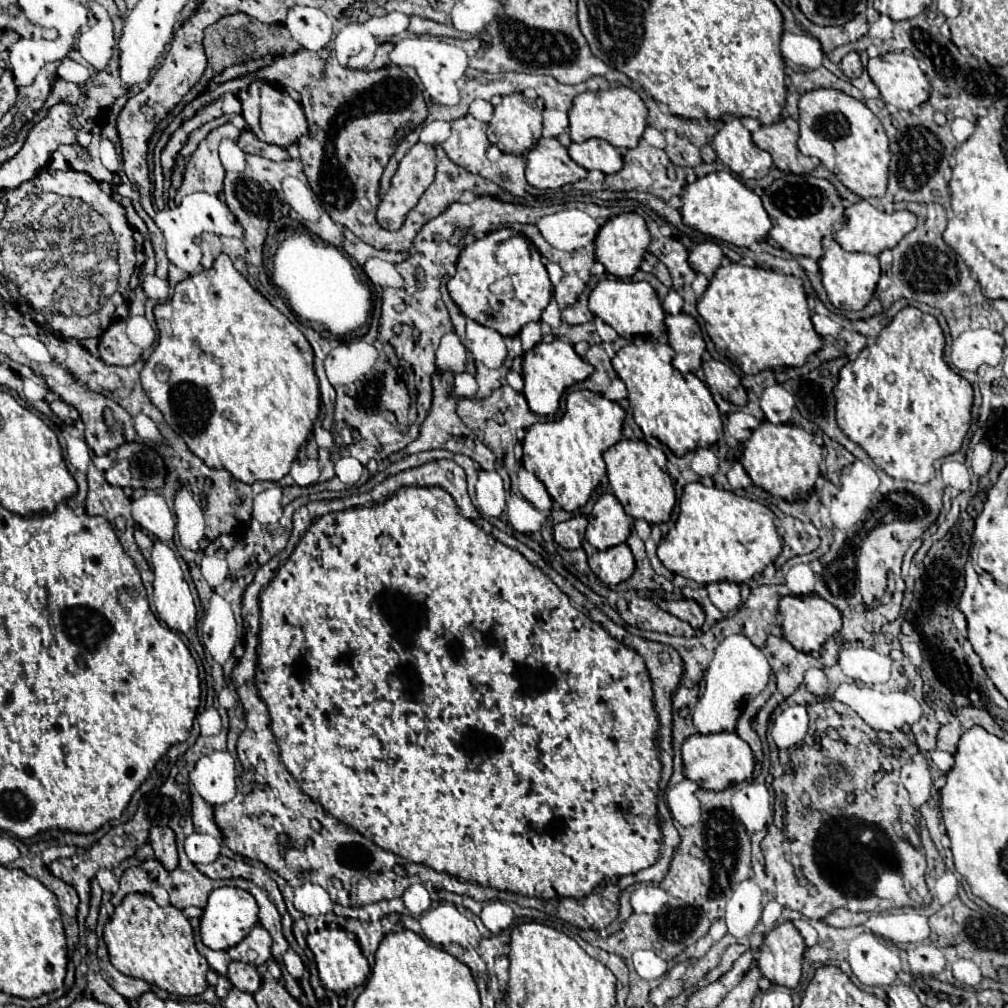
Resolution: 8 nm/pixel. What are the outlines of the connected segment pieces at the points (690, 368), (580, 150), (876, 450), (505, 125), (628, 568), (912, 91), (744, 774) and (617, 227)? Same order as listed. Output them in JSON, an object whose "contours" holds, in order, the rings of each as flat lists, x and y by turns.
{"contours":[[[685,312,665,316,669,346,675,350,673,366,679,372,695,372,701,366,701,354,705,352,705,340,697,320]],[[591,138,581,144,573,142,567,150,571,158,585,170,599,170,603,174,615,174,623,168,621,152,601,138]],[[905,306,879,332,873,344,865,346,855,360,847,362,839,370,839,382,833,388,837,426,895,480,911,480,919,484,933,480,935,462,943,456,955,454,971,426,973,388,961,374,949,368,943,350,945,334,937,318,913,306]],[[511,94,495,106,487,137,500,151,523,155,541,138,541,110,529,102,523,94]],[[619,544,589,556,593,574,607,586,627,580,635,570,635,560,627,544]],[[887,52,871,58,867,72,883,100,897,110,913,110,929,98,929,80,915,56]],[[719,732,719,734,695,734,687,738,683,744,683,774,685,778,693,780,699,788,705,790,725,790,731,784,743,782,751,778,755,766,755,756,751,754,751,748,735,734]],[[623,212,623,214,613,216,601,226,595,238,595,256,609,274,619,276,619,278,631,278,639,270,639,264,647,252,649,240,651,236,649,236,645,220,637,212]]]}

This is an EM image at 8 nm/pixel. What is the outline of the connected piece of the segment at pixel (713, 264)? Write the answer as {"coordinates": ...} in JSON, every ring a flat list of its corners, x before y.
{"coordinates":[[703,242,703,244,697,244,689,250,689,264,695,272,701,272,705,274,707,278,713,276,713,272,719,268,721,264,721,258,723,258,723,252,721,248,715,244,715,242]]}

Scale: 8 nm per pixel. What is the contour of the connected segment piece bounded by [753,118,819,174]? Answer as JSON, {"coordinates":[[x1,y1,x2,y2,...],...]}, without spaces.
{"coordinates":[[783,118,769,126,761,126,753,134,755,144,761,150,767,150,771,154,779,170,805,174,805,172,811,172,815,166,819,166,819,160,803,156,799,152,797,136,799,136,799,126,793,118]]}

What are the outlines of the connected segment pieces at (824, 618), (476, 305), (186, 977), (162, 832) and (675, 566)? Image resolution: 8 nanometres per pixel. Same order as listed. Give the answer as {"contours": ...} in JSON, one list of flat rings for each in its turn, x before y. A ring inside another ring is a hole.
{"contours":[[[817,594,785,596,779,602,779,614,781,614,783,638,789,640,797,650,803,650,809,654,819,652,823,648,823,642,841,628,841,612,831,602,827,602]],[[509,228,489,232,485,238,479,238,473,244,465,246,459,254,457,274,447,282,447,288,451,298,467,318,497,330,501,336,513,336,527,322,539,320,553,294,553,284,537,248,531,240,521,234,513,234,513,230],[505,276,511,278,513,290,493,294,489,286]],[[129,894,105,926,105,944,111,964,125,976,155,984,169,994,197,996,207,988,207,960,197,952,189,920,175,906,161,908,147,894]],[[153,826,149,830,149,844,155,852,155,858,165,866,165,870,175,870,179,862,177,862,177,846,175,846,173,830]],[[693,482,683,486,679,508,679,518,667,536,661,538,657,556,667,570,699,586,709,582,743,584,779,556,781,538,773,522,775,516,755,500]]]}

